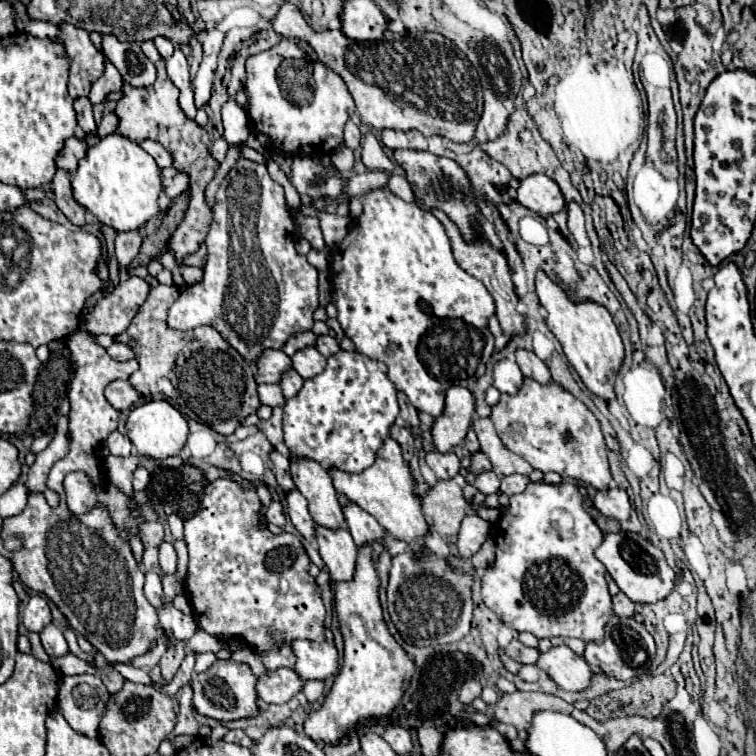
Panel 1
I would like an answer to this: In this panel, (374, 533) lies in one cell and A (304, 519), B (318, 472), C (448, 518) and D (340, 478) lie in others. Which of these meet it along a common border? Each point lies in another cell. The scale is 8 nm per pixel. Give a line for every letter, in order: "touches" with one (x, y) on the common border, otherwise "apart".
A: apart
B: touches (343, 516)
C: apart
D: touches (371, 515)

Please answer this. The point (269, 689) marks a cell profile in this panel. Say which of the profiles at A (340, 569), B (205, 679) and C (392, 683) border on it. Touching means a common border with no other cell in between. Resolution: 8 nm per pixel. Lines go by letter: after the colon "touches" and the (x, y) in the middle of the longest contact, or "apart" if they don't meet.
A: apart
B: touches (255, 689)
C: apart

